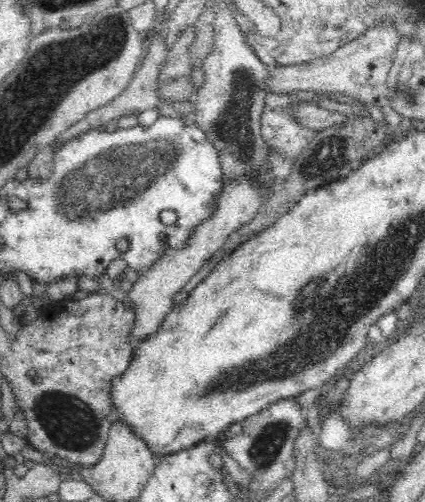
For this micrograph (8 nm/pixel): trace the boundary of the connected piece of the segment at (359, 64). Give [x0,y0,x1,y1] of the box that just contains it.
[264,25,401,108]

